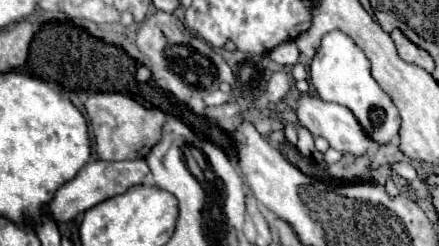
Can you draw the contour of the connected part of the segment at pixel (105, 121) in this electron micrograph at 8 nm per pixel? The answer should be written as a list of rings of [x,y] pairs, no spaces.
[[[92,93],[88,95],[84,107],[92,123],[92,133],[96,137],[96,153],[102,161],[144,159],[150,153],[152,145],[160,141],[160,133],[166,121],[166,115],[160,109],[146,109],[122,93]]]

